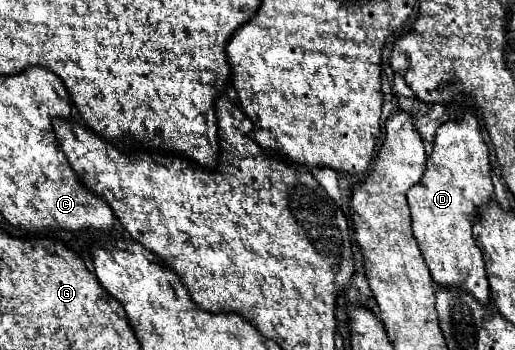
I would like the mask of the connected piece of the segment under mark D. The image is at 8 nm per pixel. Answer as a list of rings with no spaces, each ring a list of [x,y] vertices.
[[[467,110],[461,120],[447,120],[437,128],[433,154],[427,158],[427,170],[419,184],[411,186],[407,192],[413,238],[419,244],[433,280],[445,288],[453,286],[467,290],[485,306],[491,304],[489,282],[481,250],[471,234],[471,222],[475,220],[477,208],[493,198],[489,172],[491,166],[487,146],[481,138],[475,114]]]

